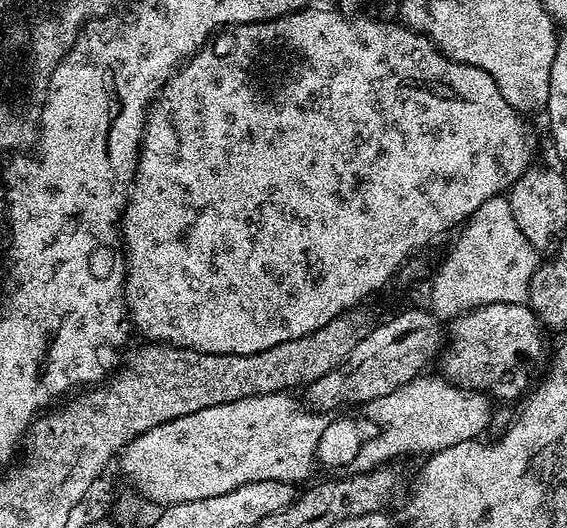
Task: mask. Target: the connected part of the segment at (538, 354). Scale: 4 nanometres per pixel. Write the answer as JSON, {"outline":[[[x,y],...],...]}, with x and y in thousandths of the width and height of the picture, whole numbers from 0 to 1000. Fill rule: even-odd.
{"outline":[[[862,574],[811,595],[794,616],[785,631],[785,659],[778,669],[778,706],[790,722],[811,729],[815,737],[857,741],[868,754],[882,752],[887,759],[914,761],[938,735],[945,720],[944,705],[958,684],[958,667],[963,665],[965,653],[958,648],[959,617],[951,598],[937,587],[935,576]]]}

